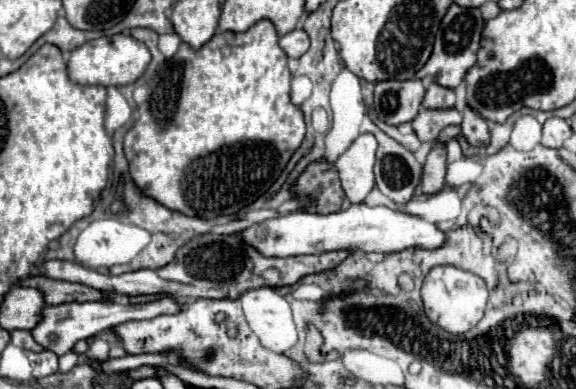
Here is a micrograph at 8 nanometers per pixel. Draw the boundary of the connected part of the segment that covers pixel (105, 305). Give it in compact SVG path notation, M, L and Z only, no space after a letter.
M160 298L148 304L116 304L116 302L68 302L58 306L44 306L40 312L38 324L30 330L32 338L54 354L66 354L78 340L86 340L90 336L100 334L102 330L114 328L128 320L144 320L154 318L158 314L176 314L180 310L174 298Z

